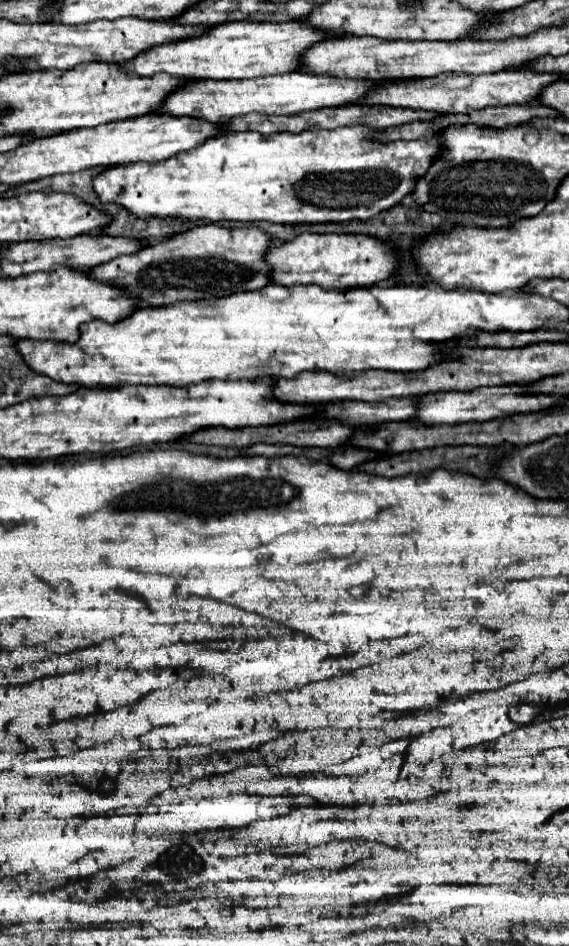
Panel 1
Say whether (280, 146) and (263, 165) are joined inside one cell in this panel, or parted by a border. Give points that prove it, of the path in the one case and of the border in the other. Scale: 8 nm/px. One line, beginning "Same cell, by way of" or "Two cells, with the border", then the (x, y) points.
Same cell, by way of (268, 153)

